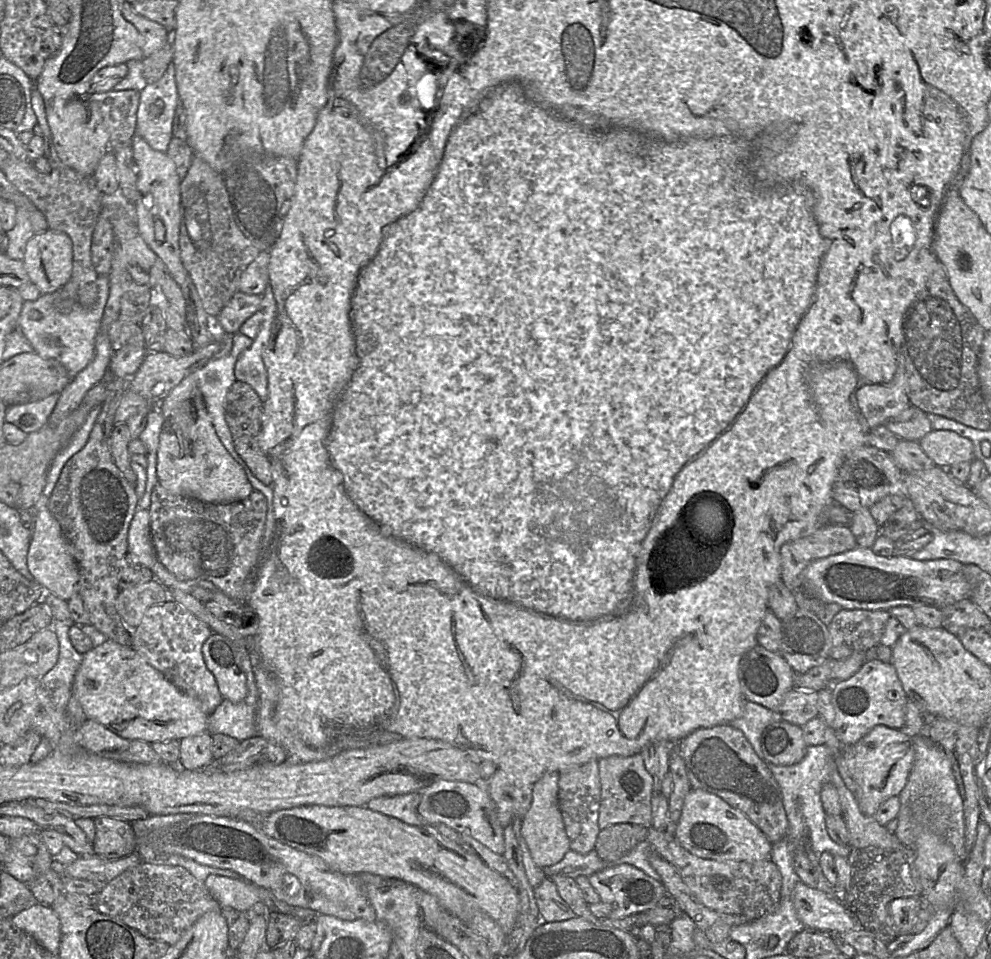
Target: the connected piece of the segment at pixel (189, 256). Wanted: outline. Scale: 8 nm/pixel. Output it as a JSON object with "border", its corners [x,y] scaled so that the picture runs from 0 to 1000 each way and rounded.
{"border":[[[199,162],[182,191],[181,258],[184,274],[190,283],[209,328],[218,332],[232,312],[241,304],[244,285],[262,261],[241,239],[229,196],[223,181]]]}

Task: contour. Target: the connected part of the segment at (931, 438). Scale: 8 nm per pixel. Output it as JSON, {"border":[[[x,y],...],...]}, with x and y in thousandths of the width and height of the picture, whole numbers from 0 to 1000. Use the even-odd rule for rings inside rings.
{"border":[[[940,447],[926,461],[933,473],[950,488],[984,479],[981,461],[959,448]]]}

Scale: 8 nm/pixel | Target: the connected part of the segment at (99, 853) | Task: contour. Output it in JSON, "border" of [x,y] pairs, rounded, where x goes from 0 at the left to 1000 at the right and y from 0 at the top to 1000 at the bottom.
{"border":[[[102,851],[95,854],[95,892],[103,897],[116,898],[137,888],[137,870],[132,858]]]}

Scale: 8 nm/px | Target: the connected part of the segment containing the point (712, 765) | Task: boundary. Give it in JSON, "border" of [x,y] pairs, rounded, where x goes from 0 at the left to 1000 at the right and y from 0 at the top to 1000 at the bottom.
{"border":[[[737,755],[706,759],[683,774],[698,823],[721,828],[749,846],[779,880],[794,873],[795,854],[787,820],[776,797],[761,783],[750,763]]]}

